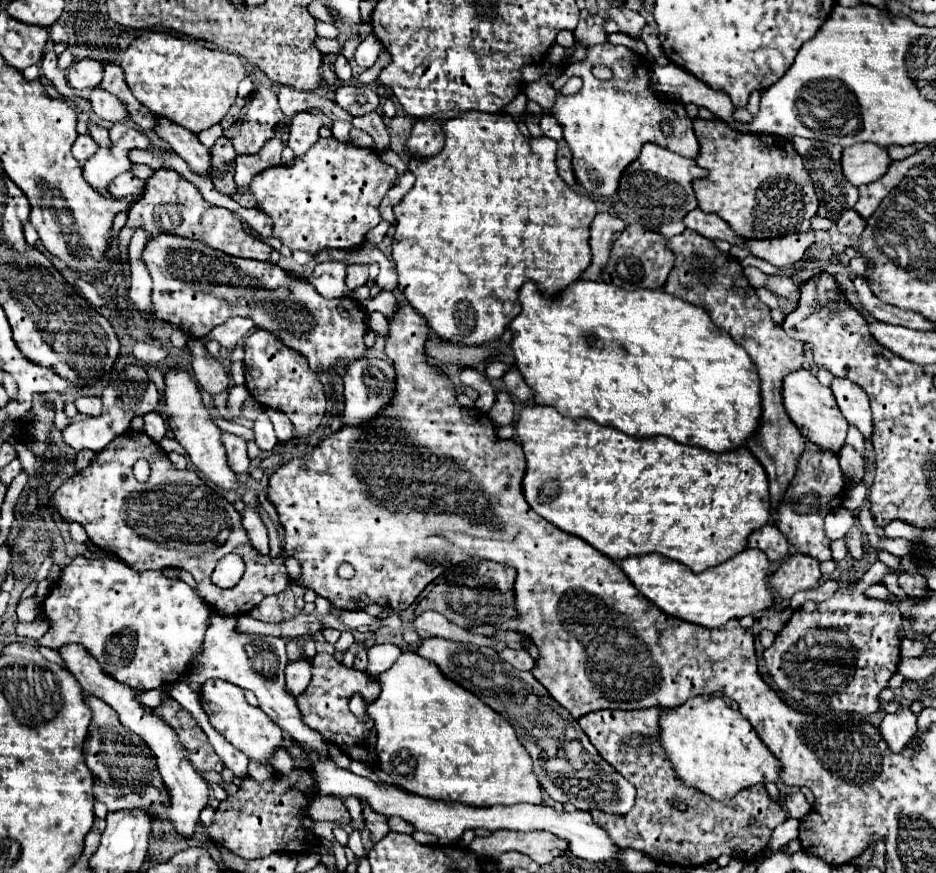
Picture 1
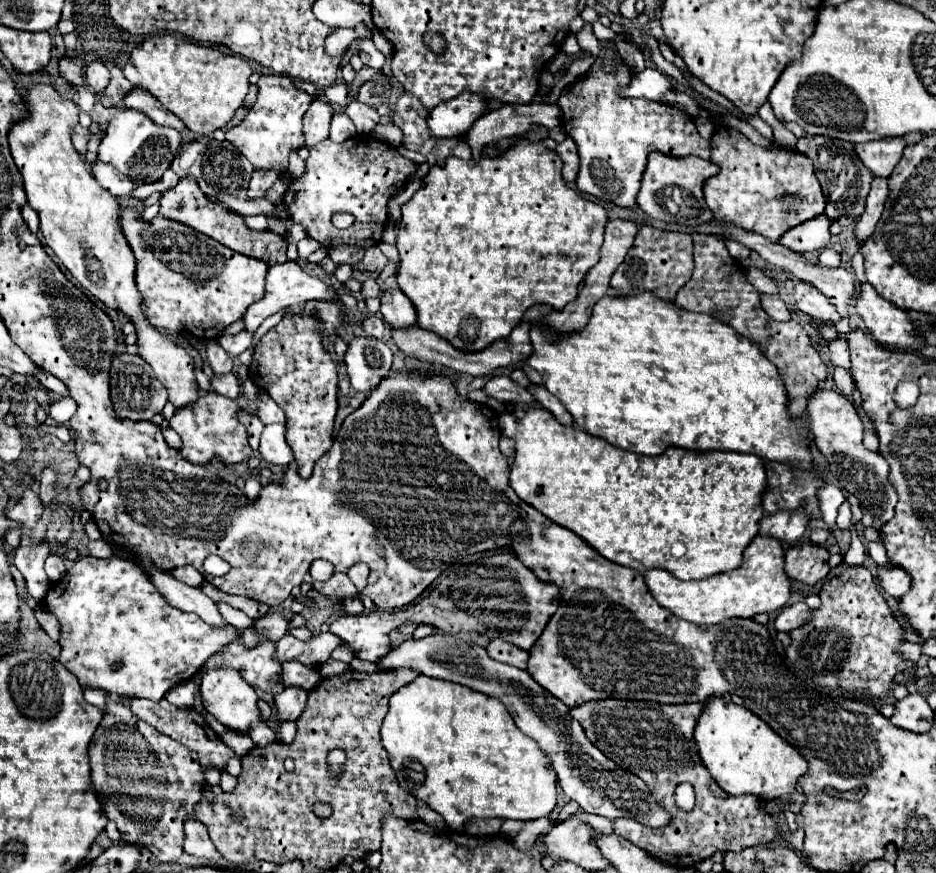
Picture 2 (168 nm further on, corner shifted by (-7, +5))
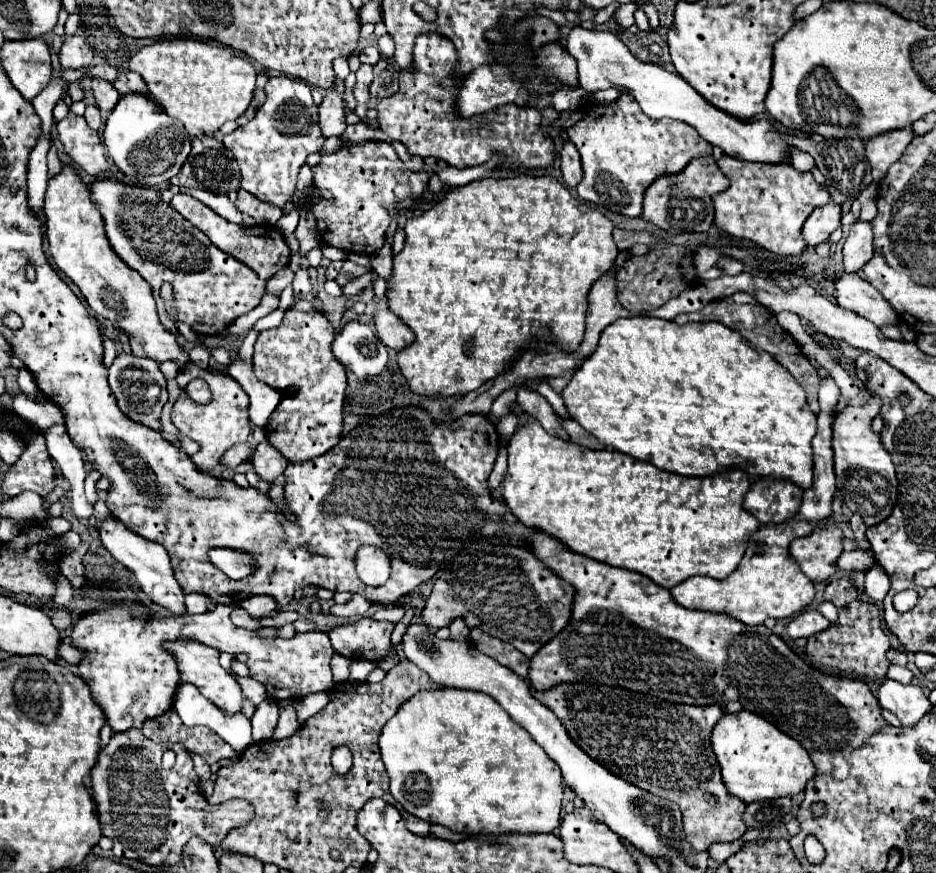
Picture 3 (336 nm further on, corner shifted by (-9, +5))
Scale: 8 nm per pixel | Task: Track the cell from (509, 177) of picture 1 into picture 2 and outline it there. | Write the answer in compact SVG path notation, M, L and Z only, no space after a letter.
M518 141L512 149L508 149L504 155L490 159L482 155L480 163L474 161L462 161L456 157L448 157L444 167L430 167L430 173L424 177L426 187L414 193L414 197L402 205L402 219L398 227L398 251L400 251L400 269L396 273L398 287L404 291L404 295L412 301L416 309L416 325L420 329L432 331L450 345L454 345L460 351L482 351L490 343L504 339L510 335L510 331L522 321L524 313L532 305L550 305L554 311L564 309L566 303L576 299L578 285L586 277L586 273L598 263L600 259L600 247L604 239L604 227L608 223L608 215L602 205L582 197L578 191L568 189L568 185L562 179L562 159L556 151L548 149L544 143L530 143L530 141Z

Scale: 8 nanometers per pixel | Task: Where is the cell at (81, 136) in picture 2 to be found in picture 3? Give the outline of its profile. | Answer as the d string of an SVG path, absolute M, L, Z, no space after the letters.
M68 113L58 123L58 137L64 143L66 153L76 165L80 165L92 177L108 177L110 165L100 139L100 133L88 129L84 117Z

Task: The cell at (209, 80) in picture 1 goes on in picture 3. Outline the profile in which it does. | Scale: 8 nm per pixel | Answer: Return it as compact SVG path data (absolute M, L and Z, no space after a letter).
M162 39L148 47L142 47L130 59L130 71L142 75L148 85L150 95L162 105L162 109L184 123L190 137L196 135L214 135L224 121L238 119L250 105L252 93L256 87L256 69L246 57L236 57L230 47L210 45L198 39Z

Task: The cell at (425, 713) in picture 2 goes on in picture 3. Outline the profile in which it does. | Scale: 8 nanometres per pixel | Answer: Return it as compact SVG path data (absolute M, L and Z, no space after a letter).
M464 689L418 691L384 725L380 753L390 775L390 793L408 813L440 823L452 831L470 835L502 833L550 833L560 827L562 773L540 745L510 719L510 715L486 693Z

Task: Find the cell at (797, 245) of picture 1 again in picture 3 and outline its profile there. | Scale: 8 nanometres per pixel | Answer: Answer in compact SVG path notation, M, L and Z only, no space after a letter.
M826 203L824 207L812 211L812 215L806 219L802 227L802 235L810 247L816 247L828 241L828 235L838 227L840 227L840 205Z

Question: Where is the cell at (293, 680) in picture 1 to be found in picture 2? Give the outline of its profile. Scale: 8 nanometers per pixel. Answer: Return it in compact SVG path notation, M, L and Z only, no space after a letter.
M286 687L282 693L274 697L274 707L278 711L280 721L296 721L306 705L308 693L298 687Z

